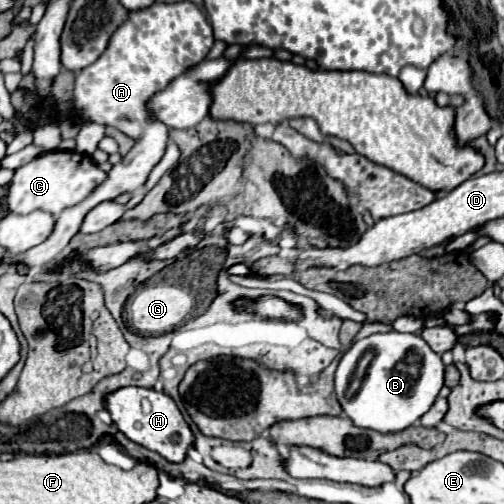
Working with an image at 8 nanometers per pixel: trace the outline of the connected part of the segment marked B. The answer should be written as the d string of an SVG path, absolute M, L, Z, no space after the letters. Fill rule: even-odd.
M387 332L387 334L373 334L363 340L357 340L341 358L337 372L335 372L335 392L339 398L341 408L345 414L353 420L359 428L373 428L379 432L399 432L407 426L413 426L435 402L439 396L439 390L443 388L443 362L441 358L429 348L429 344L419 334L399 334L399 332ZM365 350L373 352L373 358L365 372L357 374L357 364Z

